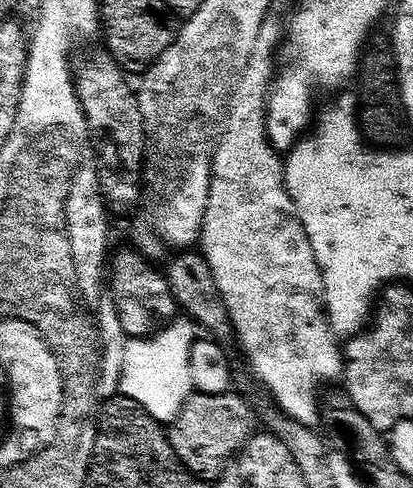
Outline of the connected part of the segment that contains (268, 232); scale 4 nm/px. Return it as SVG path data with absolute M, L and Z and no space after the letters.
M263 20L242 78L238 80L230 100L226 130L212 161L200 252L211 269L219 297L227 308L233 336L242 348L255 379L274 396L273 404L282 413L301 424L314 427L320 421L318 384L343 376L344 353L326 321L322 273L318 270L312 243L308 243L308 235L286 190L283 158L266 136L266 102L276 77L274 52L278 49L278 40L284 37L283 26L281 29L270 20Z

